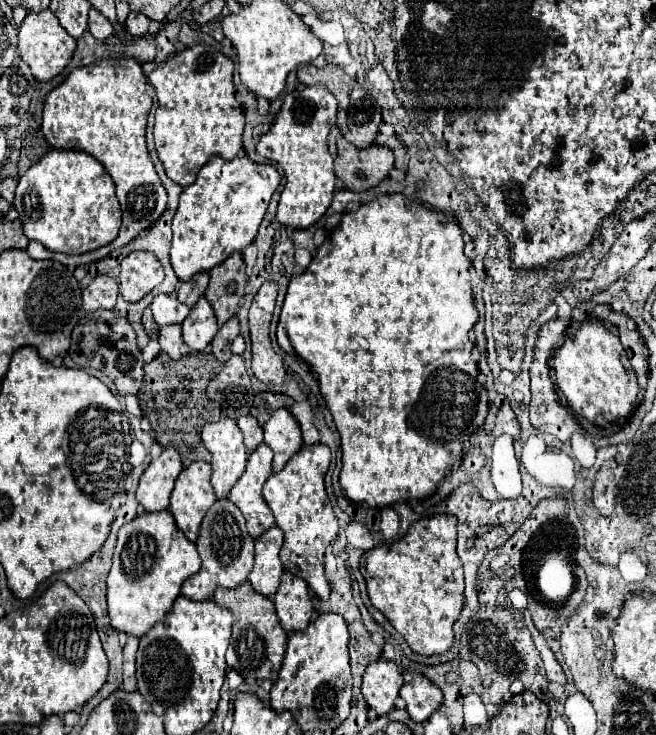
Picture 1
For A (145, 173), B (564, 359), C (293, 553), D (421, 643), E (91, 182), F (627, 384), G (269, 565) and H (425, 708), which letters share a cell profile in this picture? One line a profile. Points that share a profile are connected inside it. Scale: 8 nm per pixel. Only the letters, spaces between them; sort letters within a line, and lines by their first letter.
A
B F
C
D
E
G
H

